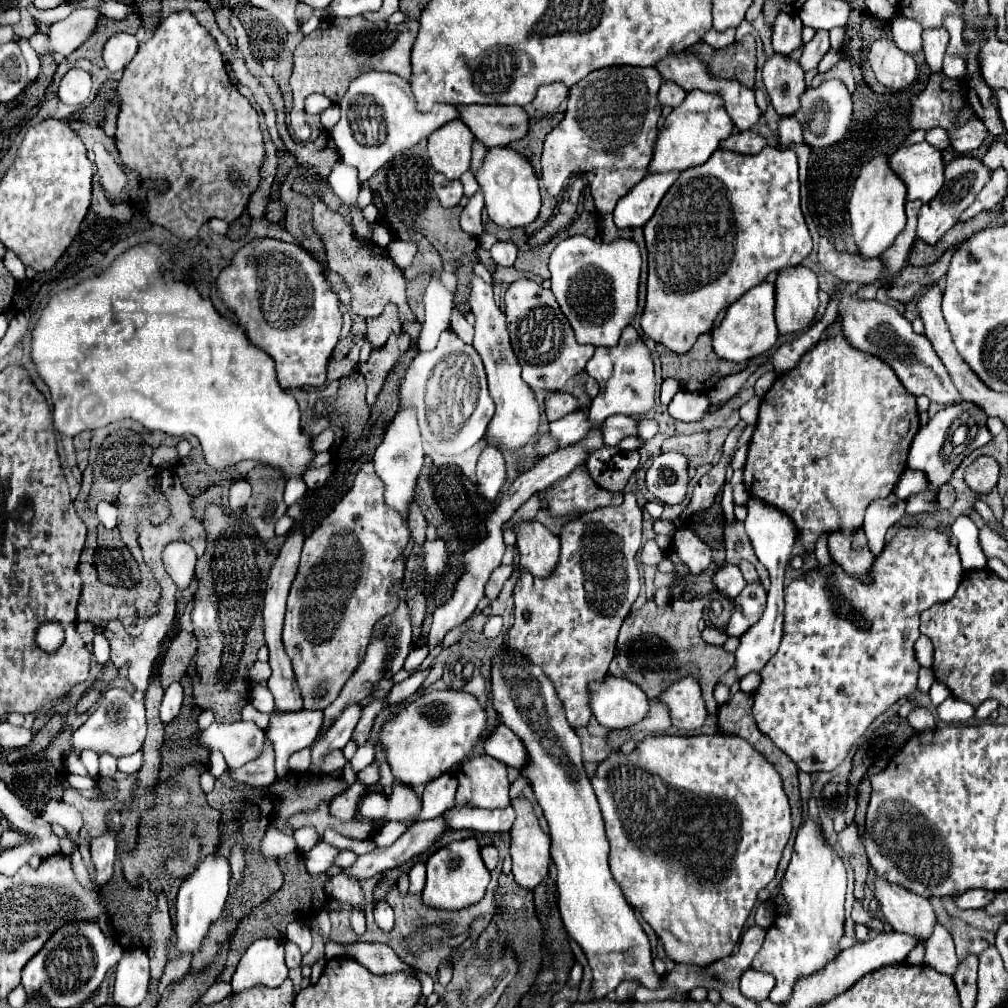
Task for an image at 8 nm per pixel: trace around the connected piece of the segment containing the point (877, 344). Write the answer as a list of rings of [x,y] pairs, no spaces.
[[[845,294],[839,300],[837,314],[843,324],[843,334],[847,340],[869,354],[877,354],[885,360],[895,374],[899,376],[901,384],[915,396],[927,396],[931,402],[939,404],[959,404],[963,402],[961,394],[955,390],[945,366],[941,364],[939,356],[935,354],[927,336],[919,336],[913,332],[911,322],[901,316],[893,306],[883,304],[879,300],[861,300],[857,294]]]

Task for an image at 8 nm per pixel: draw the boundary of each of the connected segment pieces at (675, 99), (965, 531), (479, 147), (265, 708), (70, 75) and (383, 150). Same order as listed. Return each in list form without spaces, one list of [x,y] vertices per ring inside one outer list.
[[[663,82],[661,90],[659,90],[659,102],[661,106],[669,106],[669,108],[677,108],[685,98],[685,92],[673,84],[673,82]]]
[[[959,516],[955,524],[951,526],[951,534],[957,542],[963,570],[971,572],[971,570],[981,570],[987,566],[987,556],[983,554],[979,544],[979,528],[973,524],[971,518]]]
[[[475,140],[473,147],[472,147],[472,160],[470,165],[470,170],[479,170],[481,167],[481,164],[483,162],[483,158],[486,154],[486,147],[483,143],[479,142],[478,140]]]
[[[257,684],[257,686],[253,688],[249,702],[251,702],[259,712],[267,712],[267,714],[271,714],[271,712],[275,710],[274,699],[271,698],[271,692],[267,690],[265,684]]]
[[[71,68],[59,84],[59,100],[65,104],[83,104],[91,92],[91,76],[81,68]]]
[[[377,70],[363,72],[359,78],[355,78],[339,102],[339,108],[341,120],[331,130],[331,136],[341,150],[343,162],[357,168],[359,182],[369,180],[397,152],[415,146],[427,138],[431,130],[437,130],[443,124],[461,118],[459,110],[451,104],[436,103],[429,112],[417,112],[409,82],[391,72]]]

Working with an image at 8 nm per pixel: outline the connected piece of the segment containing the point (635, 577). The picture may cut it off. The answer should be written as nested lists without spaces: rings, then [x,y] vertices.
[[[625,492],[623,506],[599,508],[569,522],[561,532],[561,558],[557,570],[549,578],[533,578],[529,572],[523,572],[513,590],[515,624],[509,630],[507,646],[523,650],[533,664],[543,666],[543,672],[555,684],[557,696],[563,702],[567,720],[573,728],[587,726],[591,718],[587,684],[591,680],[605,678],[615,656],[617,632],[639,594],[639,570],[635,554],[641,548],[641,512],[643,510],[637,504],[637,496],[633,492]]]

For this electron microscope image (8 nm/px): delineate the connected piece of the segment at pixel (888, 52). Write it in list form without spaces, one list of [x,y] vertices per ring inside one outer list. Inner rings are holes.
[[[890,39],[877,40],[867,54],[875,78],[893,91],[904,90],[917,79],[916,62],[906,62],[906,58],[908,56]],[[900,59],[901,61],[898,61]]]

